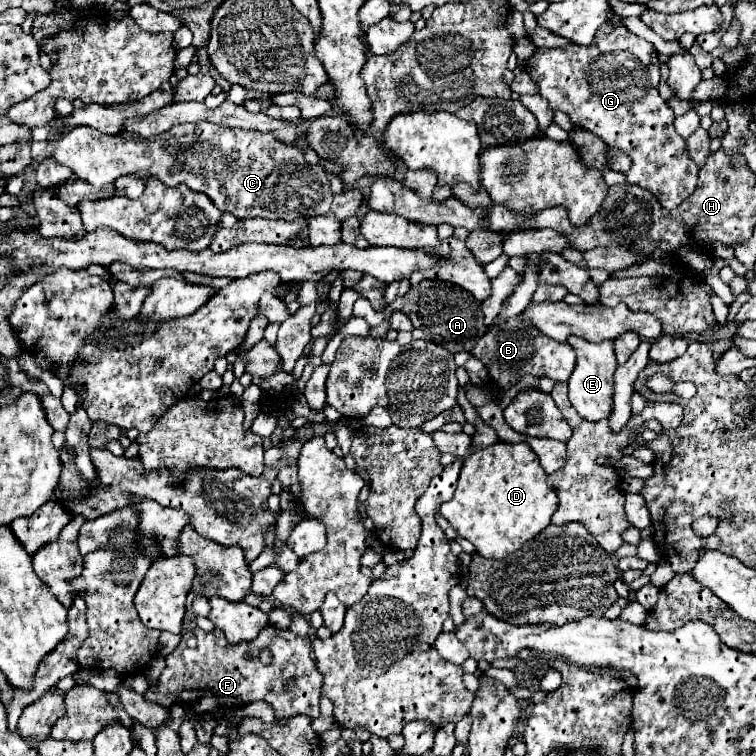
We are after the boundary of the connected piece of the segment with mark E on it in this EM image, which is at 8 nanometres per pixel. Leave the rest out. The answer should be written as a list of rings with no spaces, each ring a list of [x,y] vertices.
[[[571,336],[567,340],[575,352],[577,352],[577,366],[569,378],[569,400],[579,412],[589,422],[599,422],[603,418],[611,416],[611,406],[613,406],[613,374],[617,370],[617,360],[613,352],[613,342],[605,340],[599,344],[589,344],[583,338]]]

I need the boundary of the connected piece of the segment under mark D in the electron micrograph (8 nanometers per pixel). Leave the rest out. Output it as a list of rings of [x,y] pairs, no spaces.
[[[497,442],[465,458],[457,490],[451,500],[441,504],[441,514],[459,536],[475,546],[477,554],[503,560],[549,526],[557,510],[557,494],[545,480],[547,474],[529,444]]]

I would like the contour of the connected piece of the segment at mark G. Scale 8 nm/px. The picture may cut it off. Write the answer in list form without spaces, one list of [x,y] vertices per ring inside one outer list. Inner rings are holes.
[[[603,24],[597,34],[595,42],[587,46],[567,44],[563,48],[536,48],[533,56],[527,62],[526,71],[531,80],[539,86],[539,94],[549,100],[553,110],[561,110],[571,116],[571,120],[599,136],[607,146],[623,150],[631,158],[631,170],[627,172],[627,184],[643,186],[651,190],[659,204],[665,210],[673,210],[679,206],[687,196],[693,194],[697,186],[697,164],[689,158],[685,140],[673,128],[673,110],[667,102],[659,96],[659,54],[653,44],[635,36],[625,26]]]

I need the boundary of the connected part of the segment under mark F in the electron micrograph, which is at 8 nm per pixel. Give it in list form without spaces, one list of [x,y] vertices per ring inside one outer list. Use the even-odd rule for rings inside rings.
[[[265,626],[259,636],[251,642],[239,642],[239,646],[231,646],[221,630],[211,630],[203,632],[201,628],[195,628],[191,632],[181,634],[179,646],[167,656],[167,666],[163,674],[157,678],[157,684],[151,686],[145,692],[147,702],[155,702],[159,706],[171,708],[173,704],[183,704],[189,706],[189,710],[197,718],[209,718],[215,712],[239,708],[257,700],[263,700],[273,706],[275,718],[285,718],[285,716],[295,716],[295,714],[305,714],[309,718],[319,718],[319,690],[323,686],[323,676],[317,672],[317,666],[311,658],[311,640],[307,636],[297,636],[291,630],[279,630],[275,626]],[[269,648],[273,660],[271,664],[263,664],[259,660],[259,652]],[[289,680],[295,680],[297,686],[293,690],[287,690],[285,684]]]

